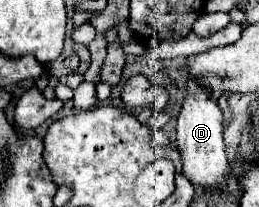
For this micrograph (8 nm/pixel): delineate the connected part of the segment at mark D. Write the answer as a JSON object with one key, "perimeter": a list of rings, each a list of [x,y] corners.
{"perimeter":[[[188,79],[176,131],[178,131],[178,149],[182,155],[182,163],[184,163],[184,173],[200,189],[224,183],[226,175],[230,173],[230,163],[226,157],[226,141],[222,135],[222,129],[224,129],[222,111],[218,107],[216,99],[212,99],[210,91],[206,91],[202,85],[198,85],[196,79]]]}

